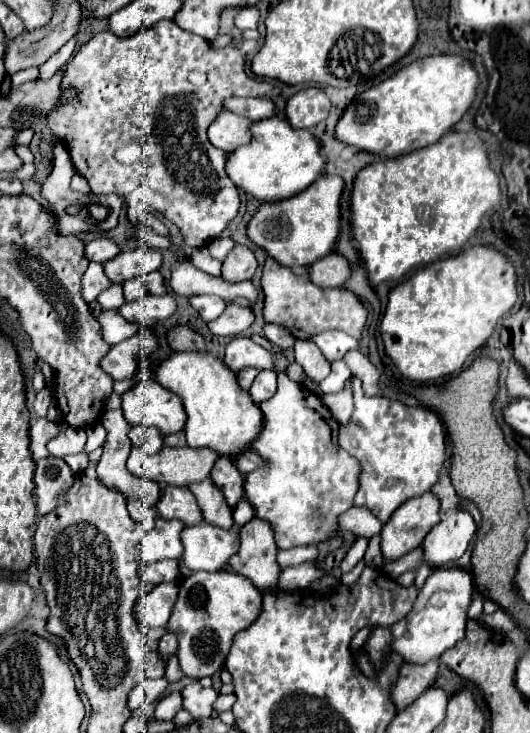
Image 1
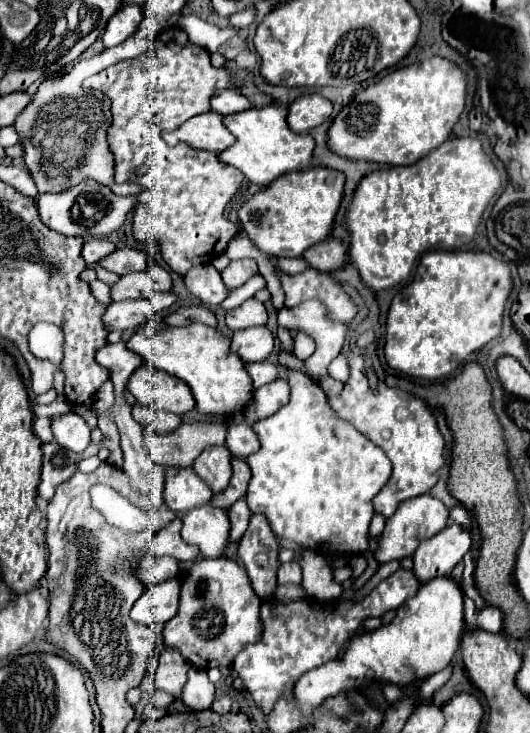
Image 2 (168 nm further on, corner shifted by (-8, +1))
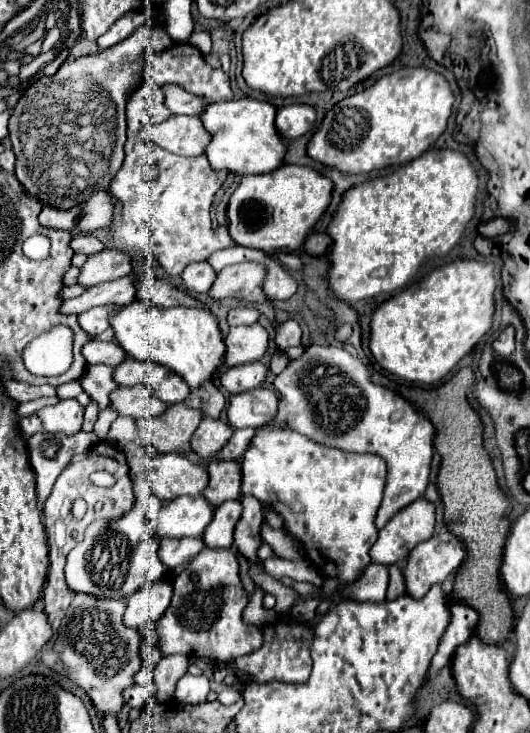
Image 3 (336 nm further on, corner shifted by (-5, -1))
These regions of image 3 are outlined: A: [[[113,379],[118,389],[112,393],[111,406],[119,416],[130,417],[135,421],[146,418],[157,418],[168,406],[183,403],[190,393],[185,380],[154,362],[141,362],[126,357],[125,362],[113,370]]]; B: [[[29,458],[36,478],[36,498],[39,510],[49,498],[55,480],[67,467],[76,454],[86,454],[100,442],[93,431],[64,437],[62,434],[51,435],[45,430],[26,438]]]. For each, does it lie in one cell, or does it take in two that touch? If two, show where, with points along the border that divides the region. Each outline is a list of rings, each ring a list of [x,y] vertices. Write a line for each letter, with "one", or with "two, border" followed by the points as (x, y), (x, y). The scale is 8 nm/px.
A: two, border (118, 387), (141, 384), (167, 406)
B: one

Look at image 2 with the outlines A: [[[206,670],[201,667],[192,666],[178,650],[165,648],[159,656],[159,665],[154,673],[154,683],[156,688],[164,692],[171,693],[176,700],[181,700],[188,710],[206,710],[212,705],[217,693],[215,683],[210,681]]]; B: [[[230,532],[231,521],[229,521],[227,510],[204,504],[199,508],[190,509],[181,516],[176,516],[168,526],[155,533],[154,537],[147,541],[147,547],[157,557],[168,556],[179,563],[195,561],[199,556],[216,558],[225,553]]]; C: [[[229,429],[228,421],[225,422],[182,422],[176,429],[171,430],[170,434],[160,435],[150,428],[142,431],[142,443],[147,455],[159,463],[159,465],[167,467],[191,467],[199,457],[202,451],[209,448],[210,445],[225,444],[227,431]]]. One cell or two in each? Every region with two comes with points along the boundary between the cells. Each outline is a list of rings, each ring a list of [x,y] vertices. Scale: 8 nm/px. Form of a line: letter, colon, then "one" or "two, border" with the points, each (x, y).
A: two, border (193, 666), (187, 672), (185, 683), (179, 695), (180, 699)
B: two, border (179, 516), (178, 518), (181, 521), (180, 535), (187, 542), (196, 546), (199, 555)
C: one

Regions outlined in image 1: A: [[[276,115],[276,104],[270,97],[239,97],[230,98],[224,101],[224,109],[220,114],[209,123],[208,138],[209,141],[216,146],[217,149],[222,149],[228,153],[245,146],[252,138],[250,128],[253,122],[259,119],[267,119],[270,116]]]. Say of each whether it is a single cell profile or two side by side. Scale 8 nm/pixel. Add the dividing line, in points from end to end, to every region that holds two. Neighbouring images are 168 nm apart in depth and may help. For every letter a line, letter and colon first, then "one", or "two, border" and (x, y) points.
A: two, border (224, 109), (230, 109), (241, 116), (247, 117), (252, 122)

